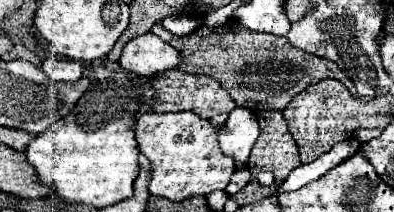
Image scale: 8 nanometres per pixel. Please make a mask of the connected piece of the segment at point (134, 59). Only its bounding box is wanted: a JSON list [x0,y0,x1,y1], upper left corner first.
[119,33,179,77]

